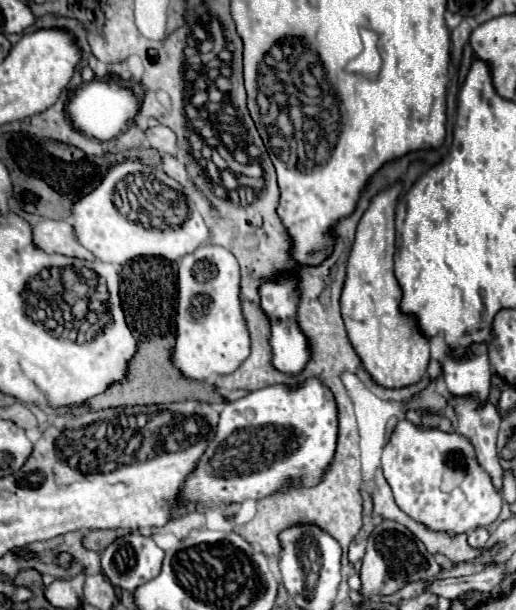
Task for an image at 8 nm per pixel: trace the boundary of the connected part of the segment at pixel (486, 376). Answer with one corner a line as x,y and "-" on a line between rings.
474,345
466,359
446,357
444,381
448,395
474,395
478,403
488,403
490,393
490,361
484,345

